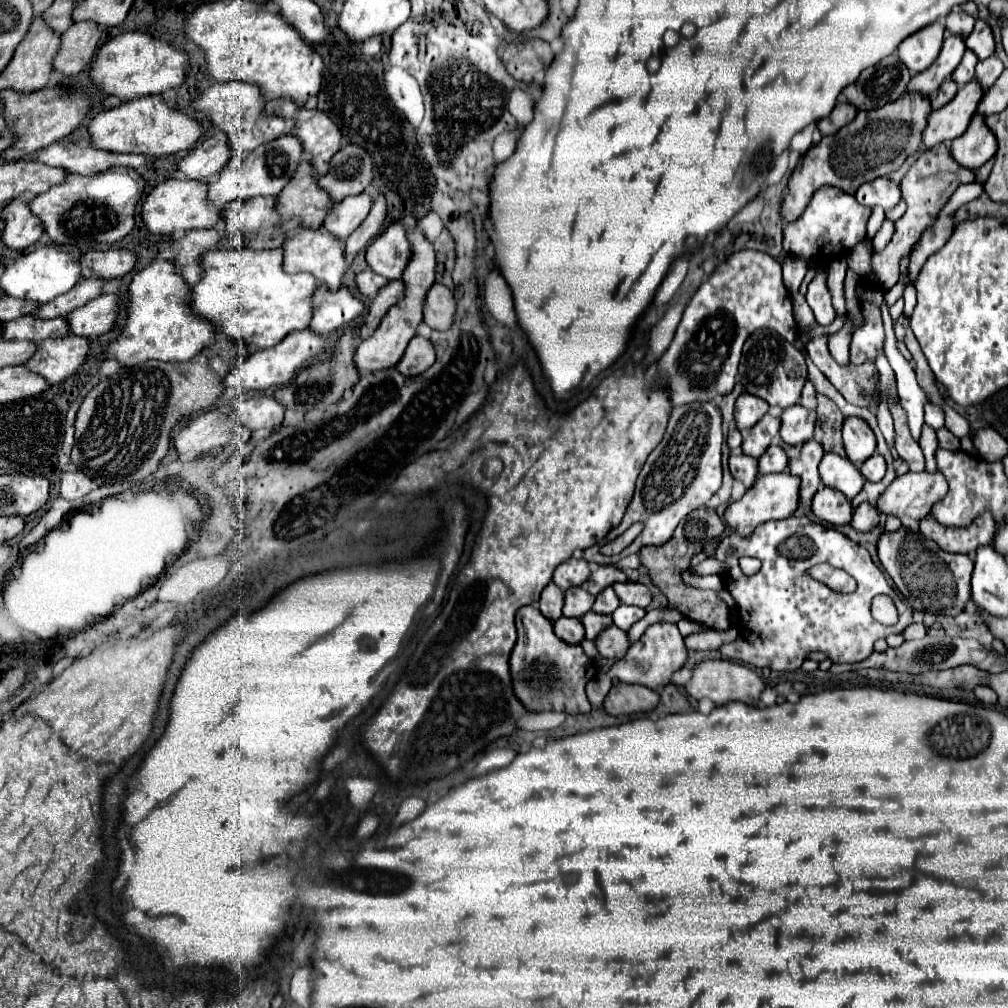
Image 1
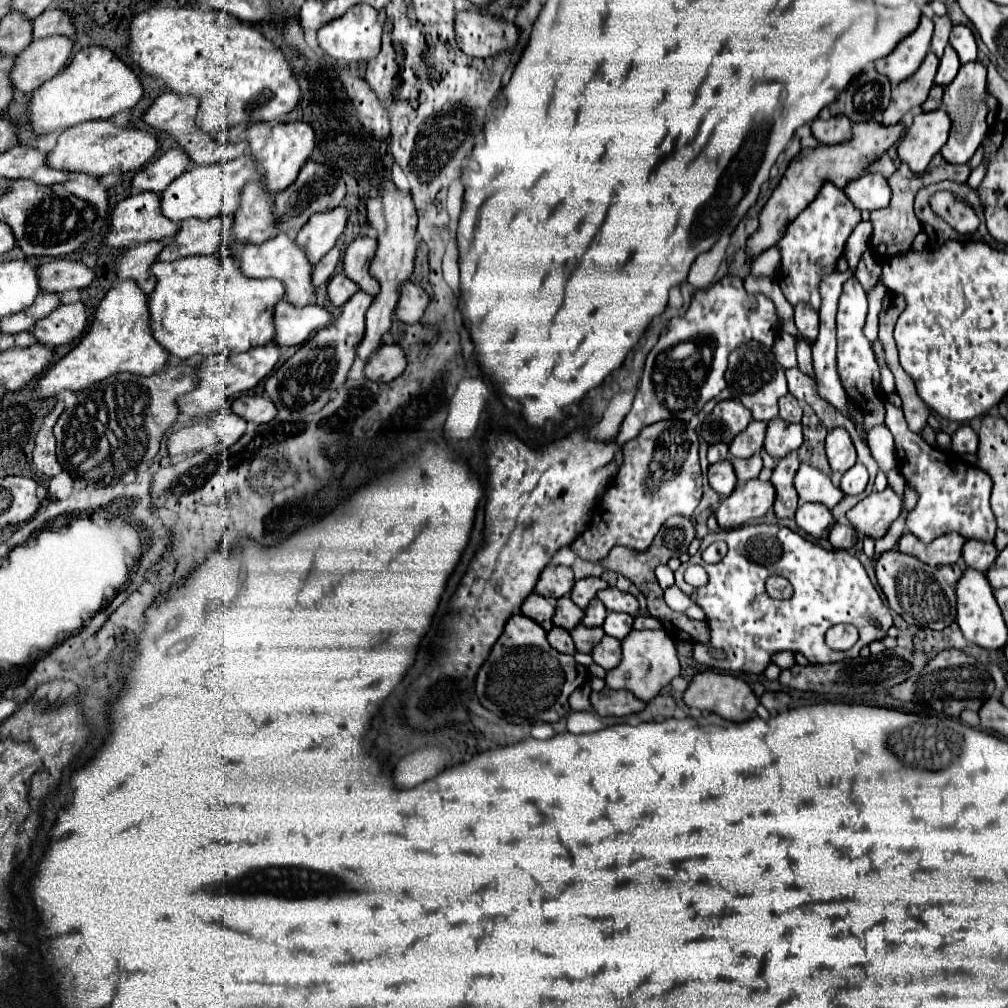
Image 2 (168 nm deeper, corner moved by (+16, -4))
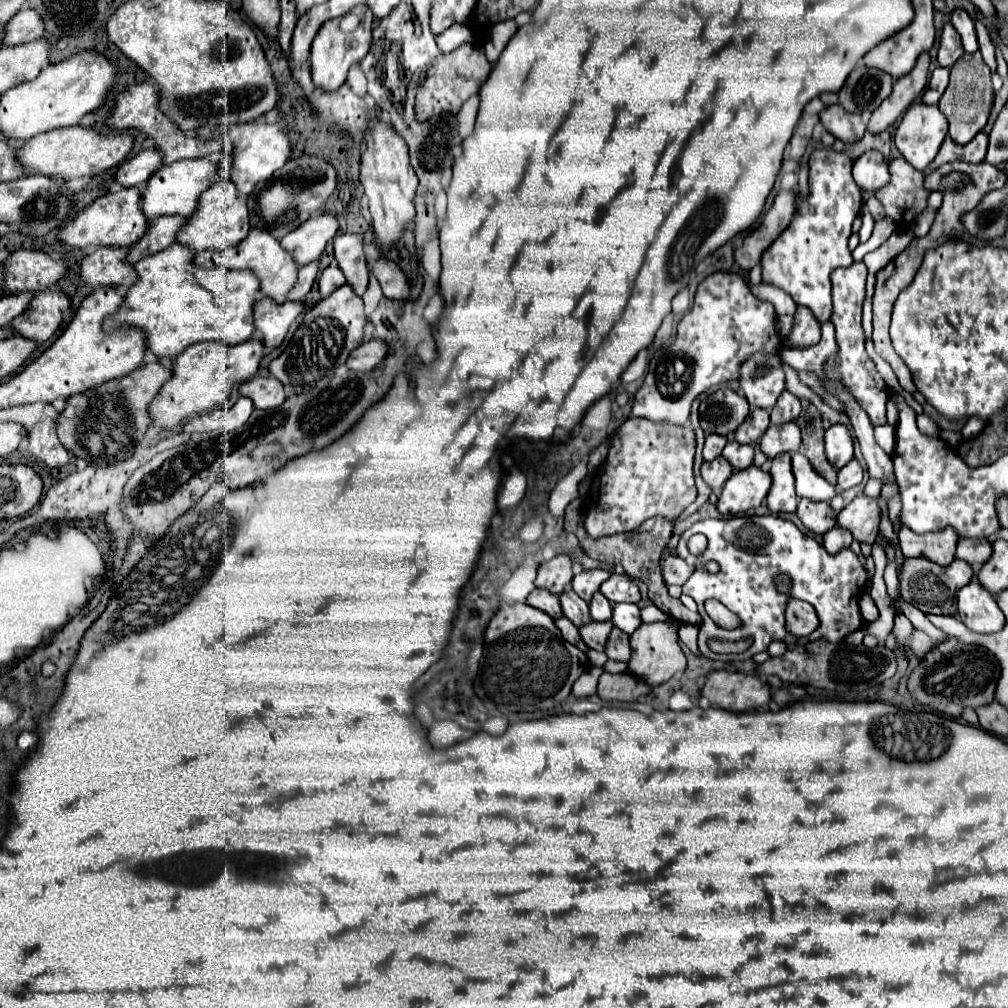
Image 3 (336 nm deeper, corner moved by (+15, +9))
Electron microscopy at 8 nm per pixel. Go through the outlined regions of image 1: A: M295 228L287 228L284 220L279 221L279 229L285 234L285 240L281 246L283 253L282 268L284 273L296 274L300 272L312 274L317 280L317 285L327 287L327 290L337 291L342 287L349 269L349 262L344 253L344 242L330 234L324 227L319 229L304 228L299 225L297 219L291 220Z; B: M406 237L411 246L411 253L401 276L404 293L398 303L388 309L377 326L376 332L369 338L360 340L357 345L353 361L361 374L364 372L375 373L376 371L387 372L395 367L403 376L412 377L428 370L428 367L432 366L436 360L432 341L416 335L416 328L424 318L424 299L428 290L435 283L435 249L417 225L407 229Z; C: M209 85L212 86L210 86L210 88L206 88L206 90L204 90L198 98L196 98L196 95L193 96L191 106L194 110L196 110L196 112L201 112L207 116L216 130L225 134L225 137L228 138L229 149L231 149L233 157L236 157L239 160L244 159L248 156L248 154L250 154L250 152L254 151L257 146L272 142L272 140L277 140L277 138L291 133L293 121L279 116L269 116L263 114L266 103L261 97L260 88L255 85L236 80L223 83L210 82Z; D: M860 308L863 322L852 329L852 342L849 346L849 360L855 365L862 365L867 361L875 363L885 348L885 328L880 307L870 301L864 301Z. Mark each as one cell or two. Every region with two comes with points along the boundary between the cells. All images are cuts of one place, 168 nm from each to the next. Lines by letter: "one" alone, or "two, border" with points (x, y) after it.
A: one
B: two, border (415, 334), (407, 342), (405, 350), (395, 366)
C: one
D: one

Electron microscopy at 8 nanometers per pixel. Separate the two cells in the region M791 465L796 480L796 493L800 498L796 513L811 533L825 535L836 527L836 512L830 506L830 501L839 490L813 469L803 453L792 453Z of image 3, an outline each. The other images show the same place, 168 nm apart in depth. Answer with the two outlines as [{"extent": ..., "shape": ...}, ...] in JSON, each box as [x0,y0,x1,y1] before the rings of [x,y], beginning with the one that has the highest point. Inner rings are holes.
[{"extent":[791,453,839,503],"shape":[[[803,453],[791,454],[792,473],[796,480],[796,493],[805,500],[830,503],[839,493],[838,488],[830,485],[821,477]]]},{"extent":[796,498,836,535],"shape":[[[800,498],[796,513],[804,527],[813,534],[825,535],[833,527],[836,527],[836,512],[830,503]]]}]

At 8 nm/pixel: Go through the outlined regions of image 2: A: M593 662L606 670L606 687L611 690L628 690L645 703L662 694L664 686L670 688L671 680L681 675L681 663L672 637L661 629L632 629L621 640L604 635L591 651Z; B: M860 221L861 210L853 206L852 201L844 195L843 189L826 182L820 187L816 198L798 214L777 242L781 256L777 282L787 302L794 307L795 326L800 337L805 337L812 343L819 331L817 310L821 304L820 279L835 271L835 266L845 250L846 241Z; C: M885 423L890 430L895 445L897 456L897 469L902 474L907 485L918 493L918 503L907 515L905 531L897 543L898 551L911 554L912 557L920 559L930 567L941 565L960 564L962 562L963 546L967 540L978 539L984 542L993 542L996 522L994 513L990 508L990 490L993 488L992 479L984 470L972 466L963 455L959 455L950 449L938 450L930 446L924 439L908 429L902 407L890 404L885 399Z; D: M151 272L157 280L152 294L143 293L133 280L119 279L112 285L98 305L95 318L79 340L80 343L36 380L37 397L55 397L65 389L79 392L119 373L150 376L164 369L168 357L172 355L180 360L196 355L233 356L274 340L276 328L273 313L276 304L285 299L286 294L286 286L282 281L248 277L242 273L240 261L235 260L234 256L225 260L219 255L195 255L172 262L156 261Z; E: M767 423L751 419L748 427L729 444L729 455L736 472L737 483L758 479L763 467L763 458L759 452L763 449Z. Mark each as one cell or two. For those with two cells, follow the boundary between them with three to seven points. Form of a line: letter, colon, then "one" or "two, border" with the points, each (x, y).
A: two, border (621, 641), (621, 660), (607, 671)
B: two, border (793, 306), (798, 301), (803, 301), (816, 310)
C: two, border (906, 530), (911, 531), (925, 543), (950, 531), (960, 533), (967, 539)
D: two, border (149, 295), (147, 297), (148, 324), (151, 328), (152, 336), (171, 355)
E: two, border (758, 453), (744, 458), (730, 457)

